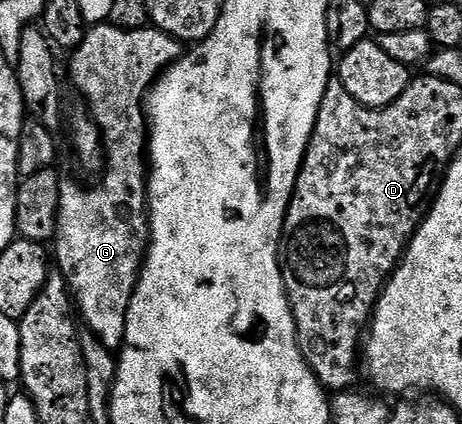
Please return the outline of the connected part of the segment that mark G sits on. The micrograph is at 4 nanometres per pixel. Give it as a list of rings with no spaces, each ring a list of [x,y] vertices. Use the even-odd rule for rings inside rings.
[[[96,25],[85,30],[84,39],[71,52],[72,83],[85,99],[86,110],[98,125],[106,160],[100,184],[83,187],[72,179],[65,178],[60,185],[58,225],[54,240],[54,263],[59,274],[68,283],[75,310],[86,328],[106,350],[119,352],[126,333],[126,313],[132,300],[140,271],[144,268],[144,256],[148,254],[148,116],[146,100],[153,83],[171,63],[182,54],[179,39],[158,31],[149,25],[137,31],[118,29],[111,25]]]

